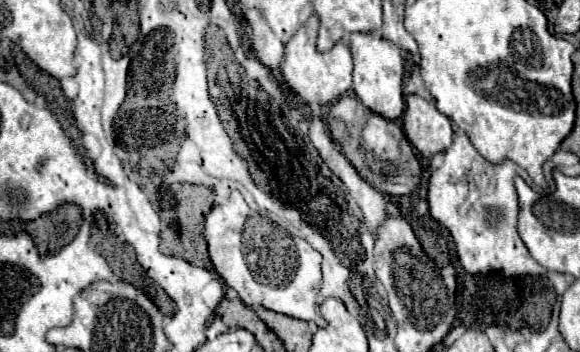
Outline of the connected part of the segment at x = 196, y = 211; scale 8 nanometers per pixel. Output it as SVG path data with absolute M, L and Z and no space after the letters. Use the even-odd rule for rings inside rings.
M183 183L183 185L175 185L175 199L177 199L177 219L179 219L179 237L181 237L181 243L185 247L185 259L197 267L205 267L205 269L211 269L211 259L209 259L209 253L207 253L207 243L203 239L203 221L205 221L205 215L211 211L213 207L213 191L203 187L203 185L189 185L189 183Z

